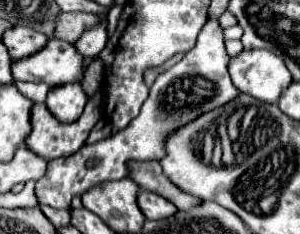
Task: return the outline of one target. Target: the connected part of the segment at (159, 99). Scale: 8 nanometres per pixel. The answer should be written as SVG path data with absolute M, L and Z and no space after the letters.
M208 19L200 31L196 47L188 51L182 61L156 77L136 119L132 119L118 133L98 143L84 145L74 155L50 161L46 175L36 181L38 203L54 209L70 209L72 199L82 197L88 189L92 189L92 185L96 187L104 181L130 177L130 161L162 161L166 155L166 141L176 129L238 97L240 91L232 85L228 75L228 61L230 55L224 47L222 29L216 19Z

